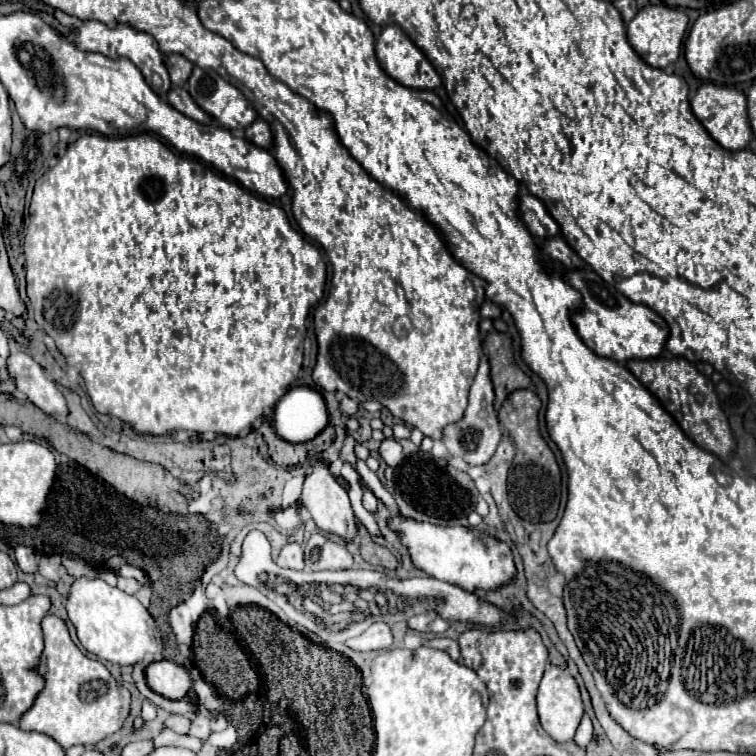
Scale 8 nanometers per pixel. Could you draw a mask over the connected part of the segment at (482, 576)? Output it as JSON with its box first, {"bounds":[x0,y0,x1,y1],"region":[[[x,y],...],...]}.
{"bounds":[389,515,515,591],"region":[[[397,515],[391,517],[389,527],[401,533],[401,539],[407,545],[417,569],[421,569],[441,581],[459,585],[467,591],[473,591],[479,587],[495,589],[495,587],[511,581],[515,575],[515,563],[513,563],[511,549],[503,541],[481,535],[475,529],[467,529],[461,525],[441,527],[441,525],[419,523],[419,521],[413,521],[407,517],[397,517]]]}

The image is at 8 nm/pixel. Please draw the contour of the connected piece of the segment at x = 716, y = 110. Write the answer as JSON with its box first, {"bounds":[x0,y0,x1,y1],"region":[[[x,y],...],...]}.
{"bounds":[691,83,753,151],"region":[[[705,83],[705,85],[701,85],[701,89],[697,89],[695,97],[691,99],[691,109],[697,115],[697,119],[701,119],[703,127],[709,131],[709,135],[719,145],[723,145],[723,149],[741,151],[749,145],[753,131],[751,131],[749,117],[747,117],[747,99],[737,89]]]}

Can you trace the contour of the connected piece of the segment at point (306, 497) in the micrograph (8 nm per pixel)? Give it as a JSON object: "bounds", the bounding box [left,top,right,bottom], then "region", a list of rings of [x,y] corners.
{"bounds":[299,461,357,541],"region":[[[317,461],[313,467],[313,473],[307,475],[299,501],[305,509],[311,511],[317,529],[321,529],[323,533],[341,537],[343,541],[357,541],[357,523],[355,523],[355,515],[353,515],[353,509],[349,503],[349,495],[337,483],[335,475],[329,471],[329,465],[325,461]]]}

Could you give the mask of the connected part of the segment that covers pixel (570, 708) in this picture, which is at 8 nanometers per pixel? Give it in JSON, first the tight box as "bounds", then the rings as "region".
{"bounds":[537,665,583,741],"region":[[[547,665],[545,675],[539,683],[539,691],[537,691],[537,713],[539,713],[539,721],[541,721],[543,729],[555,741],[573,739],[573,735],[579,727],[579,721],[581,721],[581,715],[583,715],[583,703],[581,703],[579,687],[571,673],[567,673],[565,669],[561,669],[557,665]]]}

